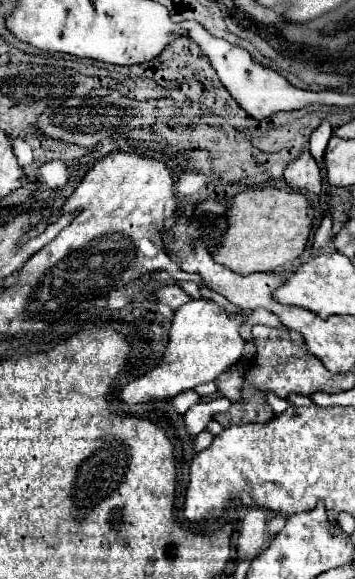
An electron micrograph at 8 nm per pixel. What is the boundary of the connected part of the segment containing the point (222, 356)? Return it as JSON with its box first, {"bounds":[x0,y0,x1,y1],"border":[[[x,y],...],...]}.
{"bounds":[118,300,244,404],"border":[[[190,300],[174,314],[168,344],[160,364],[156,364],[150,372],[138,376],[136,380],[128,382],[120,390],[118,398],[126,404],[144,404],[150,400],[174,398],[184,390],[196,388],[198,384],[212,382],[218,374],[226,372],[242,358],[244,340],[238,334],[242,320],[244,314],[232,318],[212,300]]]}

